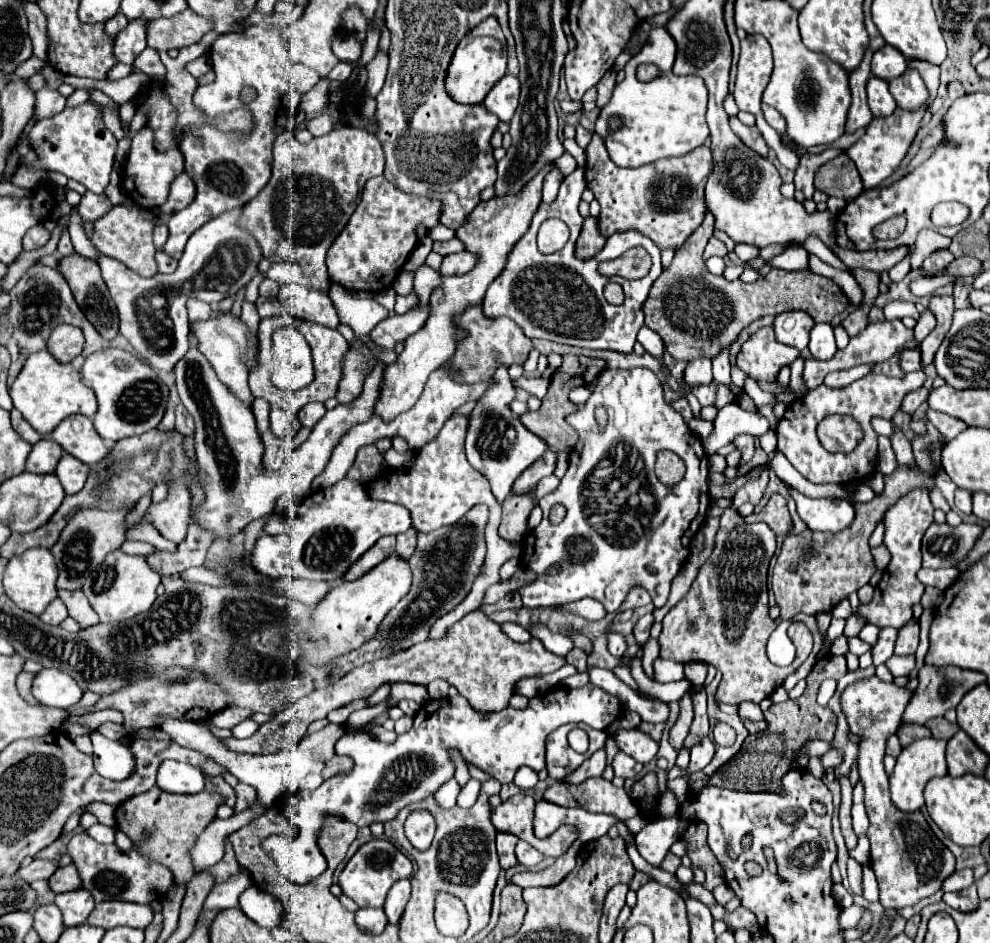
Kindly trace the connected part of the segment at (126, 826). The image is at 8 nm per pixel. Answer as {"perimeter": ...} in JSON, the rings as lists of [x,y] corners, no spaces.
{"perimeter":[[[151,788],[151,792],[133,796],[131,800],[119,804],[115,810],[115,822],[133,842],[141,842],[143,834],[147,832],[149,838],[145,840],[145,844],[141,844],[143,852],[149,854],[153,860],[165,864],[173,872],[177,884],[185,884],[195,876],[189,852],[195,846],[201,832],[207,828],[207,824],[215,818],[217,806],[221,802],[223,798],[213,792],[179,796],[179,794],[159,792],[157,788]]]}

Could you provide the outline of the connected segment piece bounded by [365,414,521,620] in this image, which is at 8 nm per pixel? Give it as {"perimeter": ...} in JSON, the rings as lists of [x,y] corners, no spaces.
{"perimeter":[[[453,414],[445,422],[445,426],[437,434],[437,438],[433,438],[429,444],[425,444],[423,448],[413,452],[415,462],[411,468],[395,468],[395,470],[387,468],[381,476],[377,476],[375,480],[365,484],[369,498],[387,500],[387,502],[405,506],[411,512],[413,528],[417,528],[419,532],[433,532],[437,528],[451,526],[461,516],[465,516],[475,504],[489,506],[489,544],[487,544],[489,552],[487,552],[487,560],[485,560],[485,570],[475,580],[467,598],[457,608],[453,608],[453,612],[455,612],[455,616],[459,616],[459,620],[467,612],[479,608],[485,590],[499,580],[501,564],[507,562],[509,558],[521,556],[519,548],[513,548],[507,540],[503,542],[503,538],[499,538],[499,534],[497,534],[497,528],[501,522],[501,506],[495,500],[495,496],[491,496],[487,478],[481,472],[475,472],[475,468],[471,468],[471,464],[465,458],[467,428],[469,428],[469,414]]]}

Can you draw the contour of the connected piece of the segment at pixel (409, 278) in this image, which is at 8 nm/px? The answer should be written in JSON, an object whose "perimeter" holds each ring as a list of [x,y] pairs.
{"perimeter":[[[401,270],[399,276],[397,276],[395,282],[393,282],[395,292],[401,294],[401,296],[411,294],[411,290],[413,290],[413,278],[415,278],[415,274],[413,274],[411,270]]]}

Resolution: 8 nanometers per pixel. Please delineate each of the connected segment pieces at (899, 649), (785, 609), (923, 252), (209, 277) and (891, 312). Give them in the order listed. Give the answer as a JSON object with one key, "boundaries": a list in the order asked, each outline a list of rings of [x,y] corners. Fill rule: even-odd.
{"boundaries":[[[[907,622],[901,630],[899,630],[899,638],[895,644],[895,654],[903,656],[903,654],[915,654],[919,646],[919,622]]],[[[927,425],[925,435],[917,436],[913,442],[912,450],[916,462],[919,466],[897,466],[893,474],[884,476],[884,491],[879,498],[873,498],[867,504],[855,504],[857,516],[855,524],[847,528],[847,532],[803,532],[799,536],[787,536],[787,540],[781,546],[781,554],[777,558],[777,564],[773,568],[773,592],[775,600],[781,606],[781,618],[791,618],[799,612],[805,614],[815,614],[815,612],[827,612],[833,606],[841,602],[841,598],[849,596],[851,592],[859,590],[865,586],[871,576],[875,574],[875,562],[869,552],[869,536],[875,530],[875,526],[883,520],[885,510],[904,496],[909,490],[915,488],[935,488],[935,478],[933,478],[933,461],[929,452],[929,446],[935,442],[943,442],[944,439],[933,425]],[[925,471],[925,472],[923,472]],[[928,473],[928,474],[927,474]]],[[[923,230],[917,236],[917,242],[915,244],[917,244],[917,248],[915,248],[915,252],[911,256],[912,270],[920,268],[925,256],[929,256],[933,250],[947,248],[951,244],[951,238],[945,238],[939,232],[933,232],[933,230]]],[[[243,206],[221,212],[203,224],[187,240],[185,252],[179,266],[171,274],[155,274],[143,278],[129,270],[119,260],[101,254],[97,258],[103,280],[111,292],[121,320],[121,334],[133,344],[133,348],[149,362],[155,370],[173,370],[177,360],[191,348],[189,344],[189,320],[185,302],[193,296],[205,302],[221,302],[227,296],[235,296],[237,290],[249,284],[257,274],[263,252],[253,234],[239,224]]],[[[903,300],[887,302],[885,308],[883,308],[883,314],[885,314],[887,320],[897,320],[897,318],[905,318],[905,316],[911,316],[911,318],[917,320],[920,316],[913,302],[903,302]]]]}

